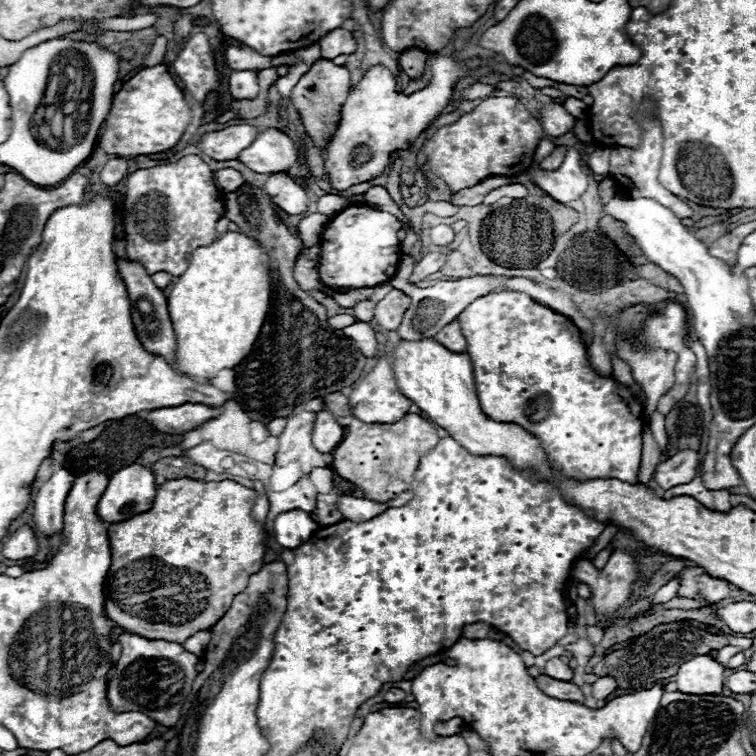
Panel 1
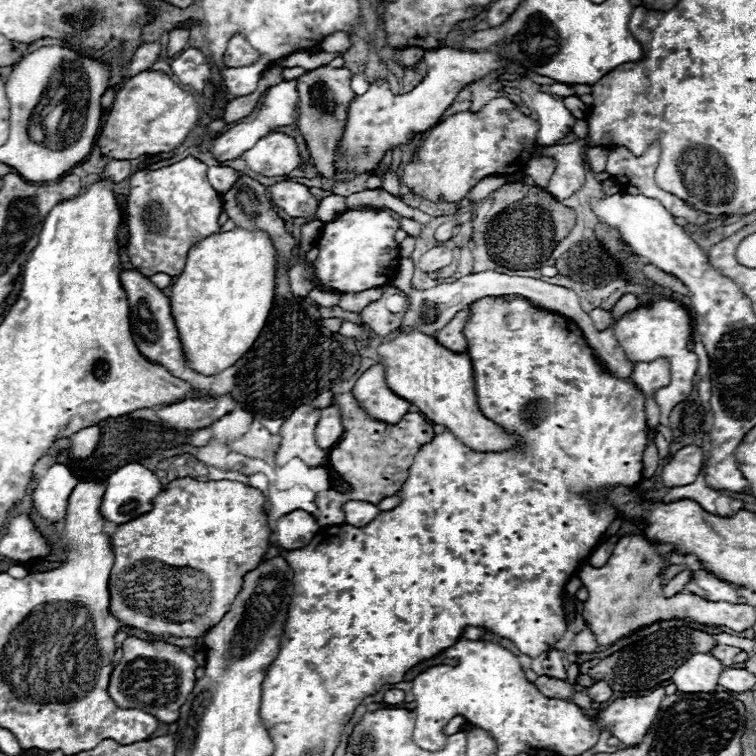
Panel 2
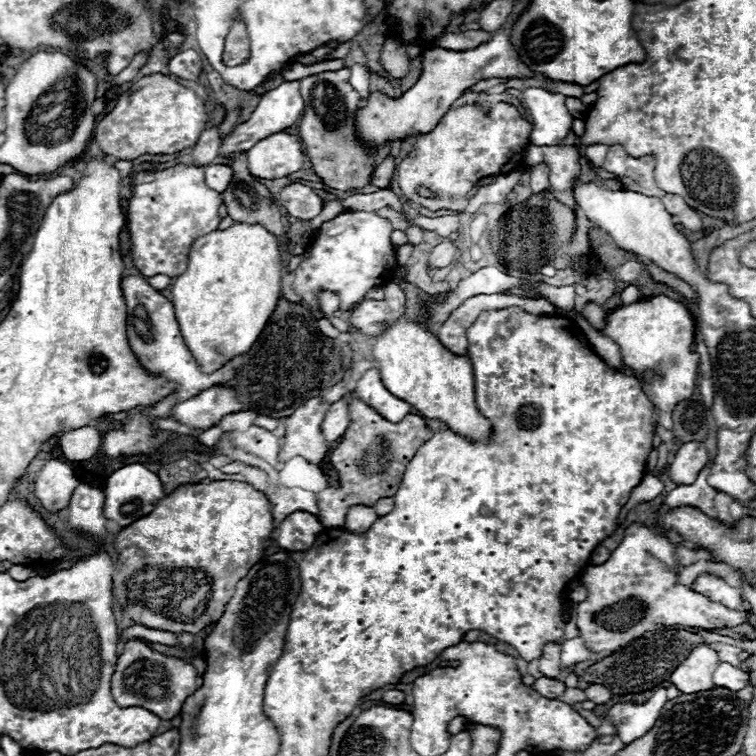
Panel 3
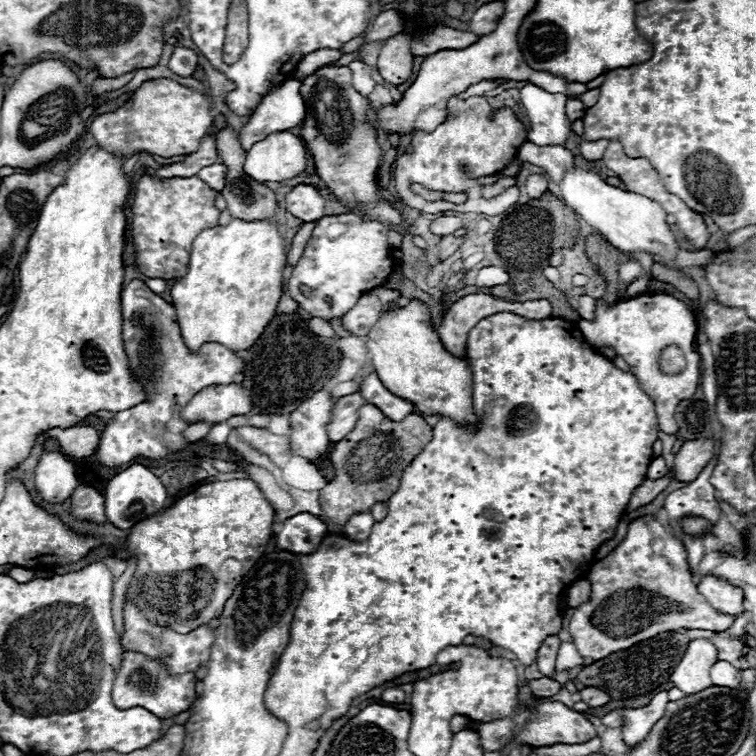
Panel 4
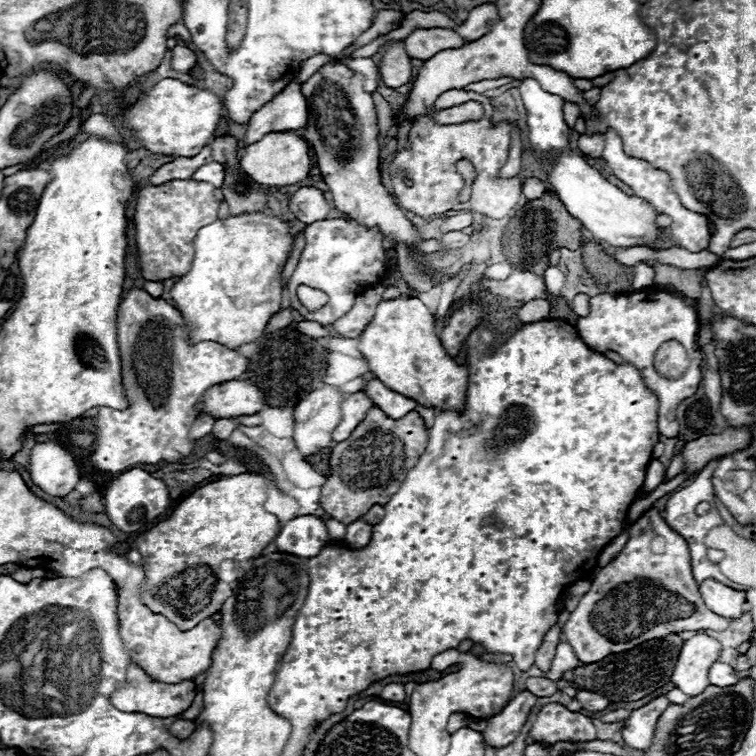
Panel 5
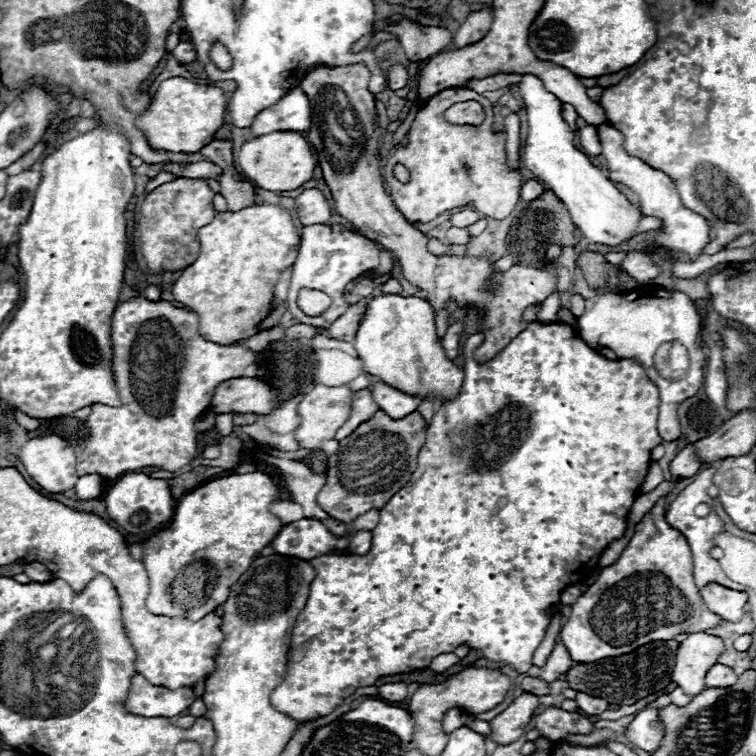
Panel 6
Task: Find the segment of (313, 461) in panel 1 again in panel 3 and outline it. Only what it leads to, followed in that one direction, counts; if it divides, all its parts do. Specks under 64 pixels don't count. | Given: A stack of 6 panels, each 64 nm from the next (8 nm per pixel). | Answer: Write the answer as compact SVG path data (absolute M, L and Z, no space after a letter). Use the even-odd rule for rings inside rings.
M322 398L308 400L302 404L292 416L284 420L286 434L284 444L278 454L280 462L290 460L292 456L302 456L310 464L320 464L330 450L330 444L326 444L320 424L326 416L328 404L322 402Z

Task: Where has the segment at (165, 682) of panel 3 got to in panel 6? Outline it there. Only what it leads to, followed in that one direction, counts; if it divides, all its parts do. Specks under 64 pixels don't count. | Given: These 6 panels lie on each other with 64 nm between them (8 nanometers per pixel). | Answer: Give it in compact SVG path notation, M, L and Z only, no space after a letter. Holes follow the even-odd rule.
M142 674L132 676L130 692L124 702L126 710L132 714L140 716L164 716L172 718L184 712L192 702L194 702L194 692L188 686L182 686L178 690L168 690L164 686L154 686L150 684Z

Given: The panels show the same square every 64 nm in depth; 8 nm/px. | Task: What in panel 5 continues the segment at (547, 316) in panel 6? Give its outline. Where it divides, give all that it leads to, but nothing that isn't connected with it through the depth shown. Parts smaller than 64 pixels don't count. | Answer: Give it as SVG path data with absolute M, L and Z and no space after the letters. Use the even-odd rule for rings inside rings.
M550 266L544 272L544 278L546 278L546 284L548 284L548 292L552 296L560 294L560 288L564 286L564 274L556 266Z

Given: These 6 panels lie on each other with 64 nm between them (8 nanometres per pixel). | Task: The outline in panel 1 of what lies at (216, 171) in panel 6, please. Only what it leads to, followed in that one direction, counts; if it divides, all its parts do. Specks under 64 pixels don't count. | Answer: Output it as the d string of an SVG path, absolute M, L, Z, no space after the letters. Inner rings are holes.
M222 168L214 172L214 184L218 184L218 188L222 192L236 192L246 180L242 178L242 174L234 168Z

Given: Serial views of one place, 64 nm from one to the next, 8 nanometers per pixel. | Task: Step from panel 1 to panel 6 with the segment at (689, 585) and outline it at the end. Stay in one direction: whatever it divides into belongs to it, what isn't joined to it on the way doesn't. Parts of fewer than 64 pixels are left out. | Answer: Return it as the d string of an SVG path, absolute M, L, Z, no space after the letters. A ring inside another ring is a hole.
M716 582L706 584L700 590L700 596L704 600L704 604L708 606L710 612L722 616L728 622L738 622L744 614L744 606L746 606L746 592L738 592L738 590L730 590L726 586L720 586Z

